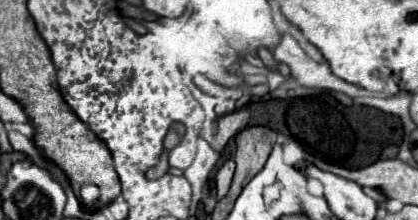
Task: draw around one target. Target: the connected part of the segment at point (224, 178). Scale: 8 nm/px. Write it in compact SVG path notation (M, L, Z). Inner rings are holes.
M227 160L227 162L219 168L219 172L217 172L217 176L215 176L219 198L223 198L223 196L229 192L229 186L231 186L233 174L235 174L235 162L233 162L233 160Z

